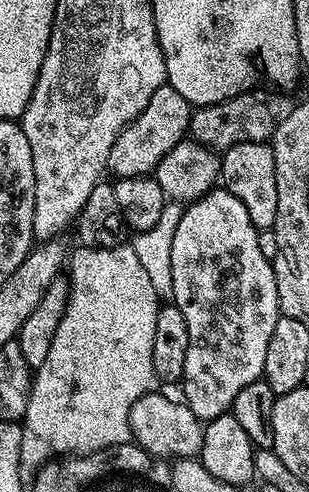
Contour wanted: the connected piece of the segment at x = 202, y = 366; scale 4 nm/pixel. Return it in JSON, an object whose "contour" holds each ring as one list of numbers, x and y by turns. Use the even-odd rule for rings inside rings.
{"contour":[[215,187,185,206,173,236,172,304,180,307,184,323,188,323,188,355,184,359,184,375,180,382,181,396,203,423,231,412,236,395,240,395,248,383,262,377,268,339,272,339,272,327,276,327,280,316,274,266,260,251,258,232,252,219,248,219,244,203,224,187]]}

